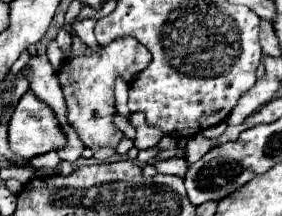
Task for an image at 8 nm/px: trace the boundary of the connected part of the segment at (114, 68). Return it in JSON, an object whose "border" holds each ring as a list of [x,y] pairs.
{"border":[[[72,36],[72,50],[66,62],[58,68],[56,76],[64,92],[64,100],[68,108],[68,116],[66,116],[68,124],[78,132],[86,148],[92,150],[98,150],[102,146],[116,148],[118,142],[124,138],[122,130],[118,130],[118,126],[114,124],[114,116],[118,114],[114,106],[114,82],[116,78],[122,78],[124,82],[130,84],[150,62],[152,62],[152,54],[132,36],[116,38],[114,42],[98,50],[92,50],[78,36]]]}

